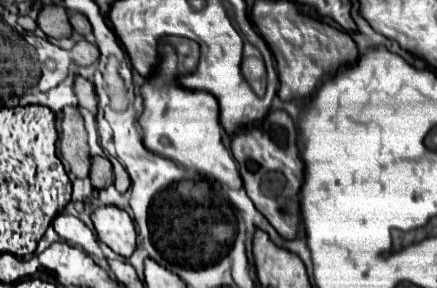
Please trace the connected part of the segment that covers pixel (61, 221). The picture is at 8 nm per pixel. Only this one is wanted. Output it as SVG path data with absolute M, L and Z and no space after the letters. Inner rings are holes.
M62 211L54 217L52 227L60 235L62 241L66 241L70 245L76 245L76 247L82 247L86 253L90 253L94 257L102 257L100 243L96 239L96 235L78 217Z

